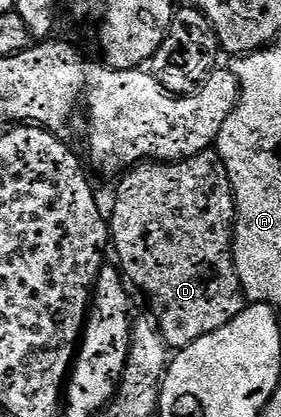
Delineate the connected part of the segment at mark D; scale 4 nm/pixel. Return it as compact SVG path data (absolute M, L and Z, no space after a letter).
M210 149L202 151L193 158L187 158L184 162L171 164L141 162L139 166L133 166L131 170L127 171L119 179L119 182L120 187L116 190L116 203L112 206L112 214L110 210L110 246L113 251L116 249L116 254L120 257L121 268L119 267L119 269L122 271L123 277L133 287L136 285L152 301L153 312L151 311L151 313L154 315L156 327L160 329L160 335L163 336L166 345L173 351L184 350L202 336L212 334L218 328L230 324L230 320L234 320L244 310L246 299L244 290L240 287L236 261L232 259L232 239L236 229L236 197L232 194L232 185L220 155L216 153L215 149Z

